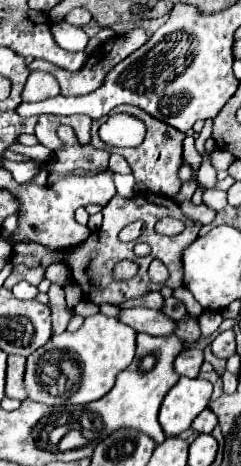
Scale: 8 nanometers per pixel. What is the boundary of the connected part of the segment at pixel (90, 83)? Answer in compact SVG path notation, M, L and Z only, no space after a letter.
M132 29L132 31L124 33L124 35L116 35L114 39L102 43L102 45L86 59L84 67L82 67L80 71L76 71L76 73L66 71L66 69L62 69L62 67L56 67L56 65L52 65L52 63L48 63L48 61L44 61L44 59L32 61L32 63L30 63L30 71L42 69L42 71L52 73L52 75L58 79L60 87L62 87L62 95L86 95L86 93L96 91L96 89L104 83L104 77L108 75L108 71L110 71L114 65L118 65L122 59L126 59L130 53L134 53L136 49L140 49L146 41L148 41L148 35L146 35L144 29Z

